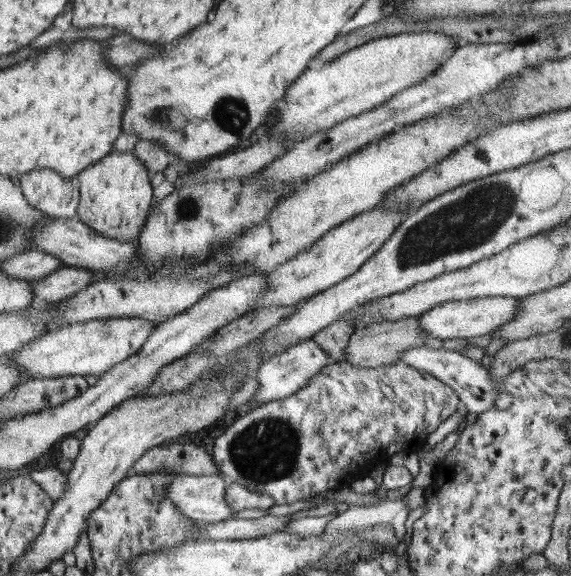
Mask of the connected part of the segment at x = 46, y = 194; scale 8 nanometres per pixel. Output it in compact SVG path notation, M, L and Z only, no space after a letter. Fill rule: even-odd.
M49 168L29 170L21 174L20 186L31 207L43 211L49 219L74 218L80 191L76 181Z

